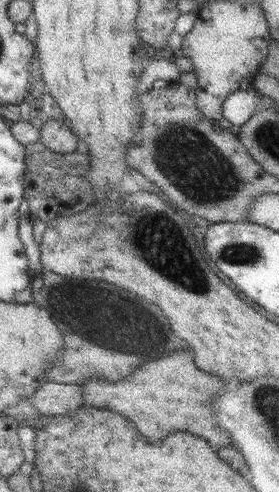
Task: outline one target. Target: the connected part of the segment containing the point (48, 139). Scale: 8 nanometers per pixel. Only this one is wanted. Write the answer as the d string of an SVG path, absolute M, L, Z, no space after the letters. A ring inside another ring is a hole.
M49 118L39 125L39 142L52 152L72 153L76 151L77 135L65 121Z

